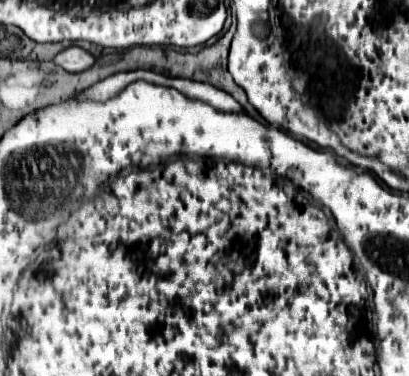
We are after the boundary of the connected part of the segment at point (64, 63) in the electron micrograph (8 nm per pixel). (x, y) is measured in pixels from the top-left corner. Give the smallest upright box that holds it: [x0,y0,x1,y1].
[53,46,95,72]

